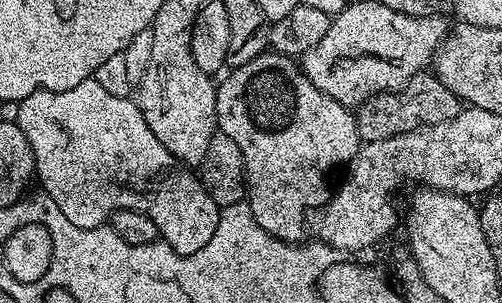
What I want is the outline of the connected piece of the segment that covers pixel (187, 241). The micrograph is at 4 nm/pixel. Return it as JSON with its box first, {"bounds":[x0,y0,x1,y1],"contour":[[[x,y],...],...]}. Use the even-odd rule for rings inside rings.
{"bounds":[17,77,220,255],"contour":[[[91,77],[84,80],[80,85],[72,85],[72,89],[64,89],[63,91],[37,91],[28,97],[24,97],[18,103],[17,124],[18,128],[24,133],[24,137],[28,137],[28,145],[32,145],[34,173],[37,182],[42,182],[41,190],[49,199],[58,203],[60,213],[64,213],[64,217],[68,217],[68,221],[72,221],[72,225],[76,225],[80,229],[96,229],[97,227],[103,226],[118,211],[135,211],[141,215],[148,216],[157,225],[161,242],[167,243],[178,255],[196,253],[200,249],[204,249],[204,245],[208,245],[208,241],[212,241],[212,233],[216,233],[220,208],[216,205],[216,201],[212,201],[212,197],[208,197],[201,178],[195,172],[193,175],[190,172],[193,170],[187,164],[179,163],[176,157],[172,157],[172,153],[168,149],[164,149],[164,145],[160,145],[156,133],[152,133],[152,129],[148,129],[148,121],[144,121],[138,104],[133,98],[125,99],[124,97],[116,97],[113,93],[107,93]]]}

